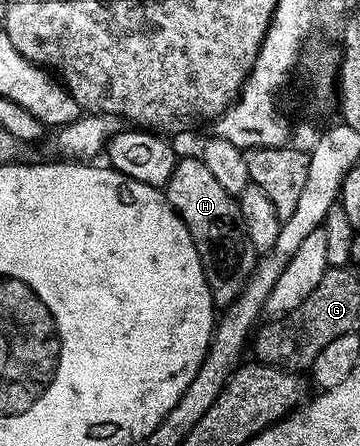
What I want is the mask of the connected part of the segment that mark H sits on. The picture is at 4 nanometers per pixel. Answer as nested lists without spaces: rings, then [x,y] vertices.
[[[180,157],[165,187],[165,197],[180,220],[189,228],[197,252],[203,261],[205,280],[211,289],[216,307],[226,308],[243,292],[244,284],[255,269],[257,251],[252,246],[238,201],[205,168],[202,157]]]

